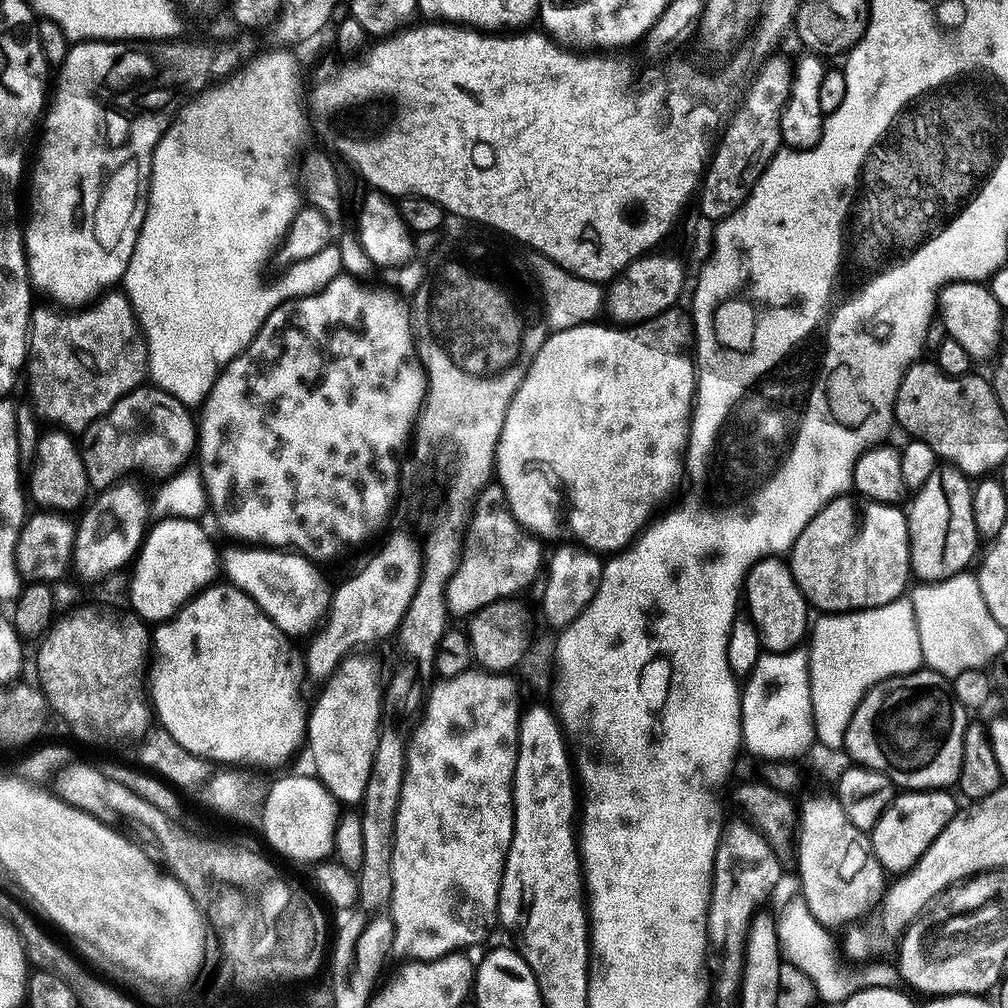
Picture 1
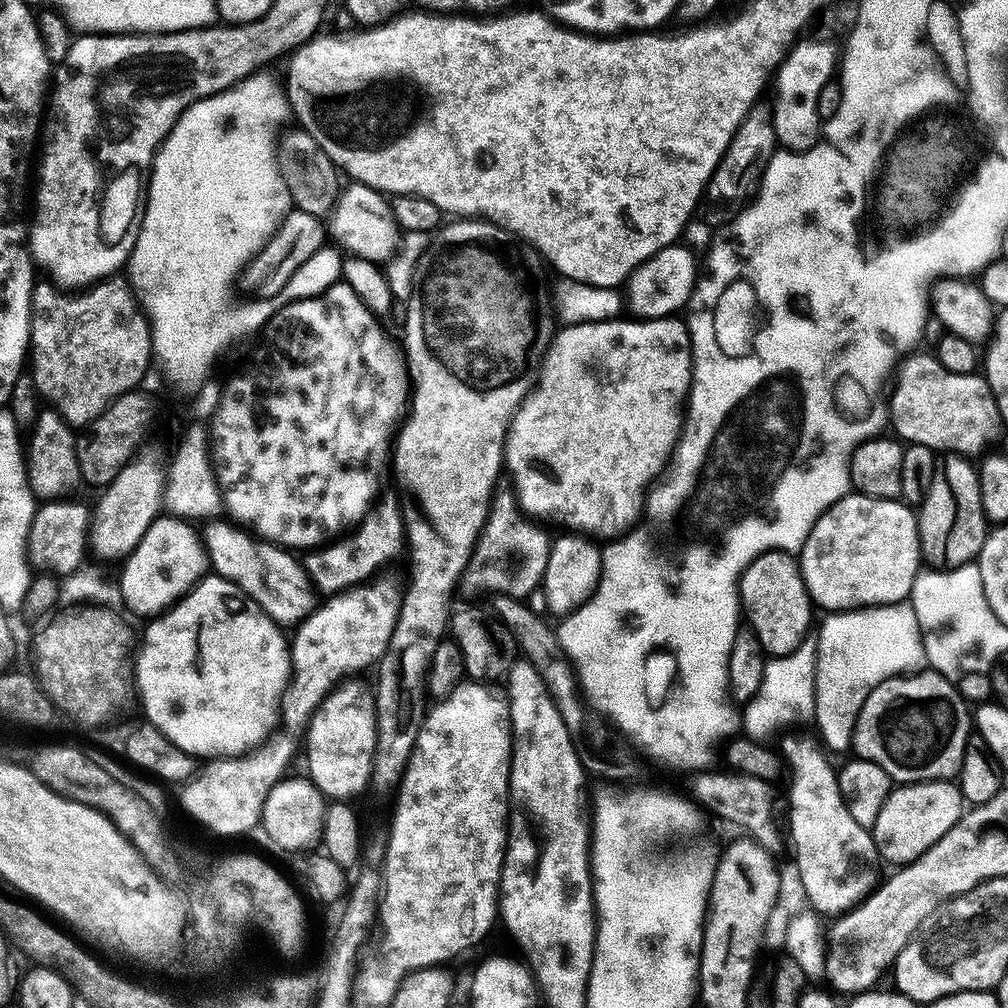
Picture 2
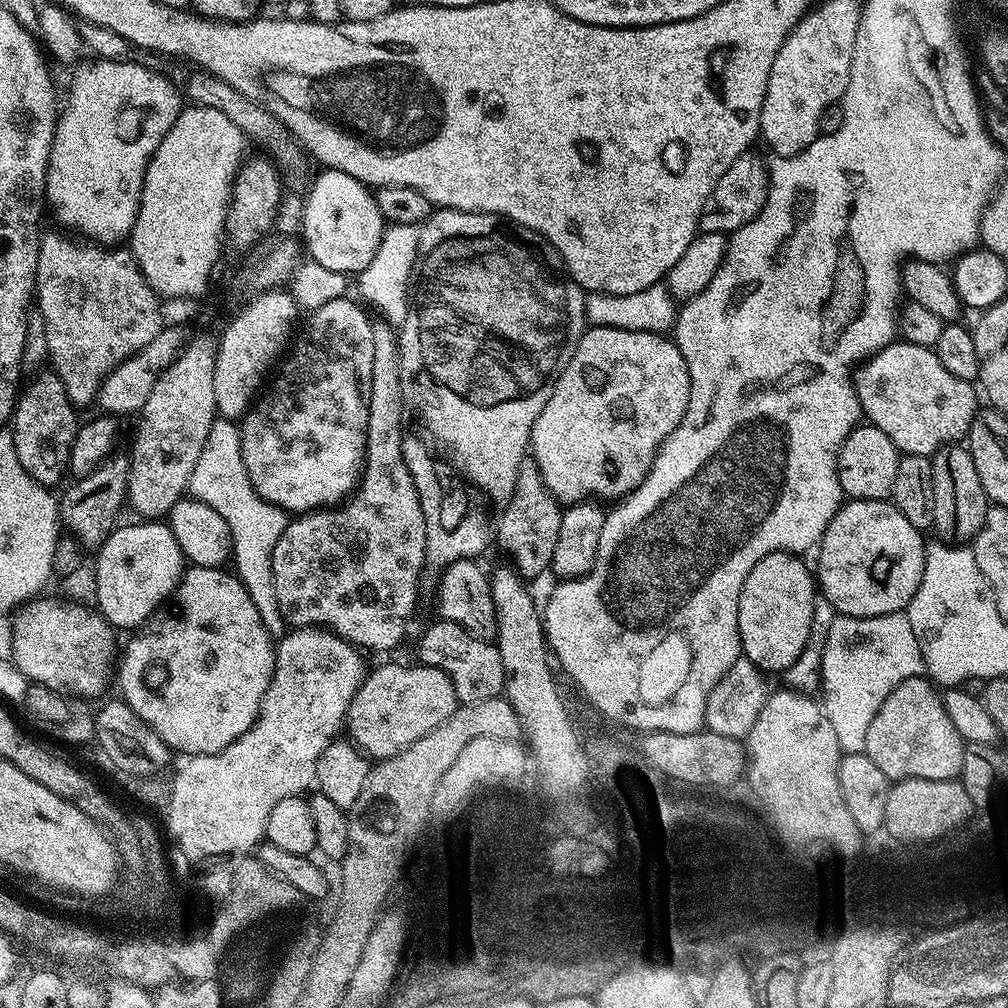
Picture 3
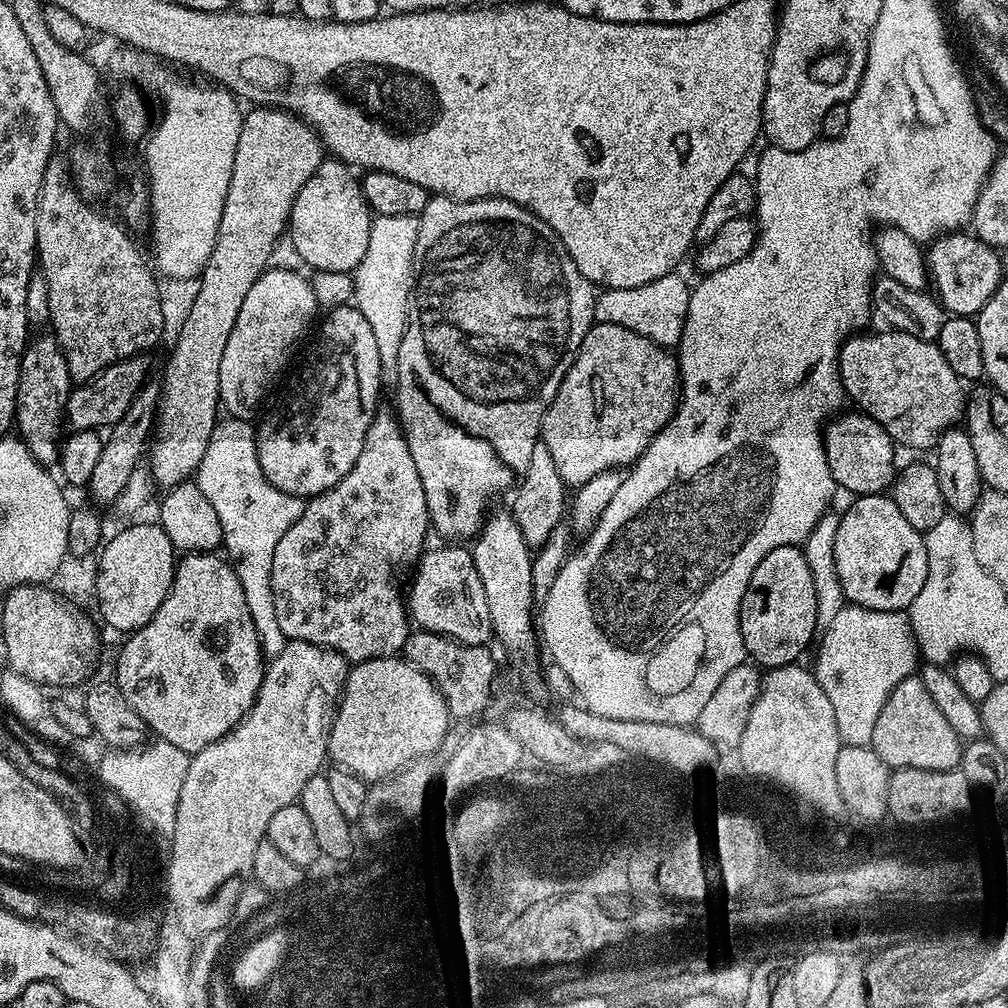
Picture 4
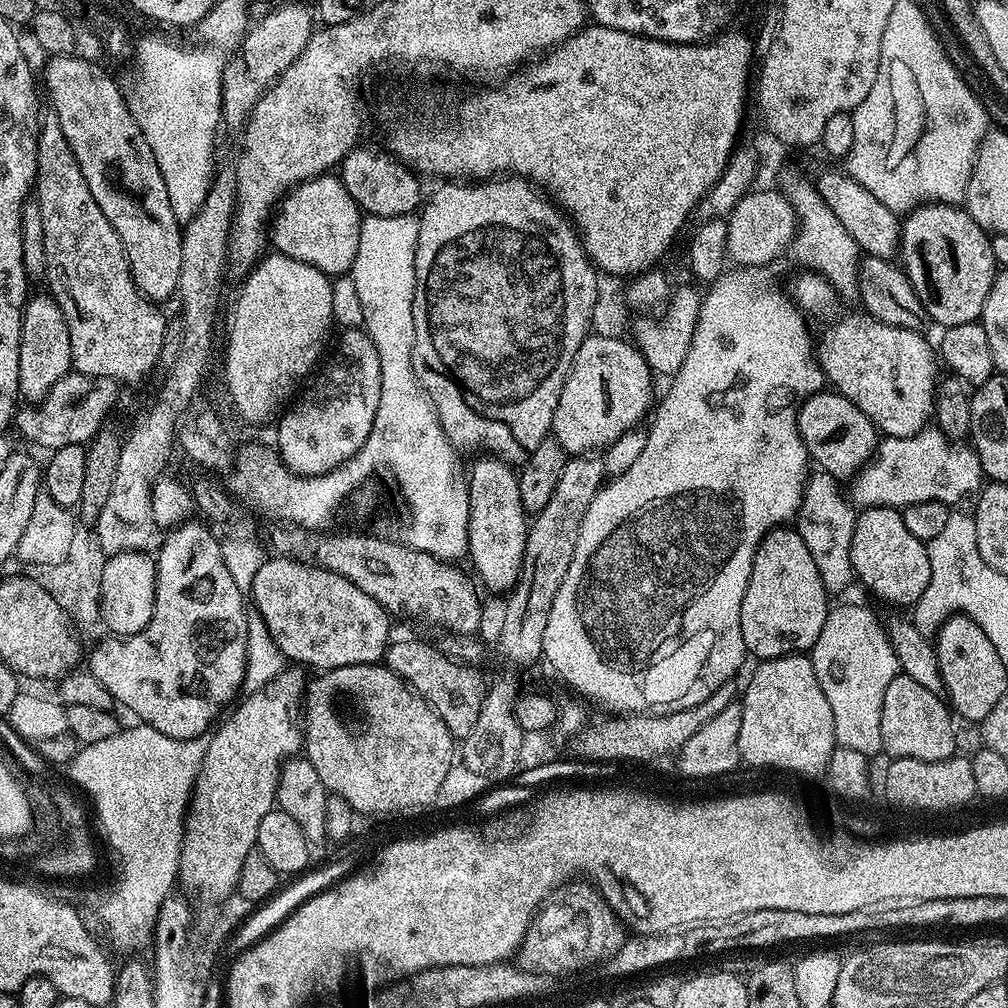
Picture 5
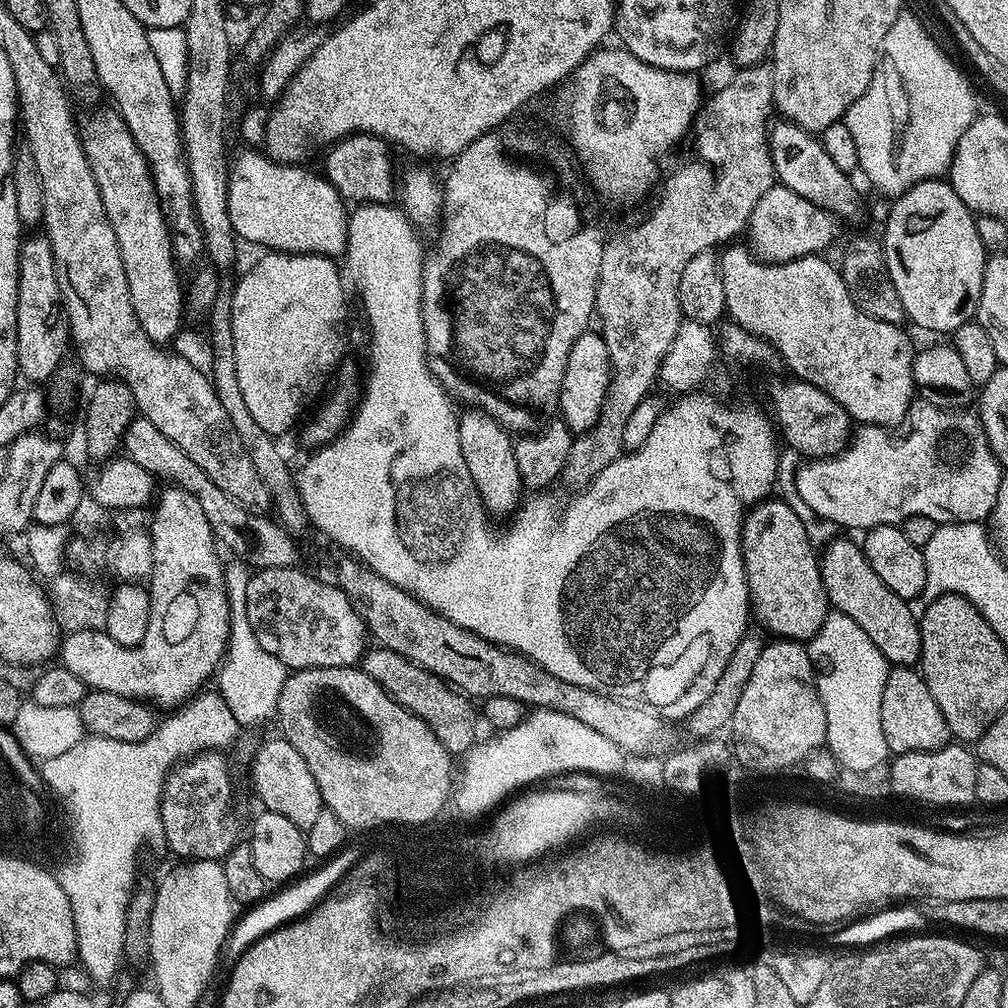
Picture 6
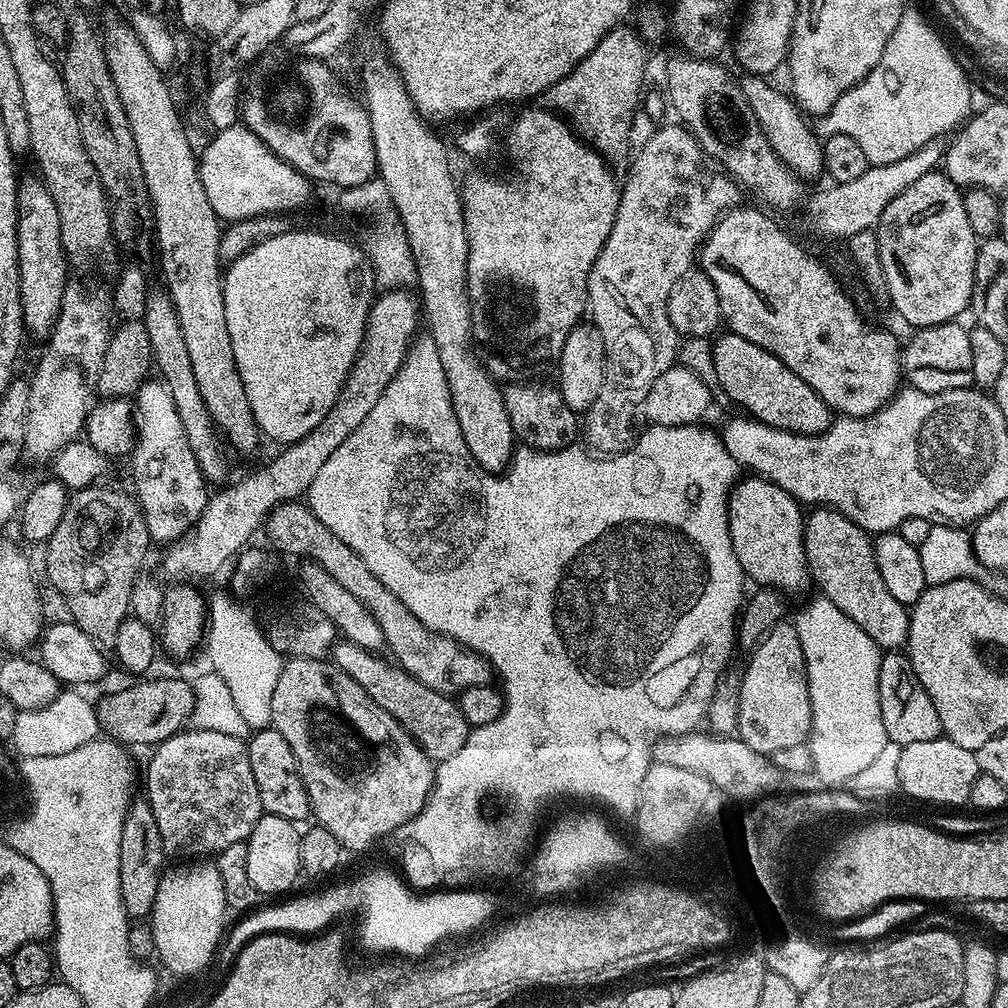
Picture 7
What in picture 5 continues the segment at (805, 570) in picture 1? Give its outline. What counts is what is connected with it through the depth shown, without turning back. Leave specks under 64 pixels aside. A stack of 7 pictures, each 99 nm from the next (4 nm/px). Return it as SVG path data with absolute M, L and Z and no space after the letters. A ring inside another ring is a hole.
M865 508L857 515L854 536L850 542L850 562L852 563L855 579L859 583L861 580L878 599L885 600L888 604L905 604L905 606L915 604L918 598L922 598L922 590L926 590L926 582L930 582L930 558L928 557L925 541L914 538L914 534L910 534L910 530L906 530L906 522L903 515L895 508Z

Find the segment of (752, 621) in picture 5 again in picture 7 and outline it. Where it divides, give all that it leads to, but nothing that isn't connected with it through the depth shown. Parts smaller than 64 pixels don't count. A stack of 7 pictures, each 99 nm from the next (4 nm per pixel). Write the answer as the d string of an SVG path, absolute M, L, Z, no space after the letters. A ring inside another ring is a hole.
M755 474L747 478L735 484L728 495L730 542L734 546L740 569L749 581L757 580L757 585L774 588L785 594L800 592L810 584L804 549L806 516L802 505L774 482Z

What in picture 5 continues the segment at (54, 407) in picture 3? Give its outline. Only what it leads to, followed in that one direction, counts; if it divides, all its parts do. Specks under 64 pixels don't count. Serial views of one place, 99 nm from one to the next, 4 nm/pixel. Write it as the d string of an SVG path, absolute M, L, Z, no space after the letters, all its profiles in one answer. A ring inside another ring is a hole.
M50 294L29 295L24 306L20 349L18 350L18 386L21 397L28 402L39 402L63 376L73 371L70 350L70 330L58 302Z

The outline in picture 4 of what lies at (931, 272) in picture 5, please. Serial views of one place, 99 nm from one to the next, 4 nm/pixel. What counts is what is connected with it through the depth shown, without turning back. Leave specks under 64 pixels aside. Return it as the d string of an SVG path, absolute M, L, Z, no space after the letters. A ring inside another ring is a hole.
M967 231L949 232L933 241L926 252L931 287L945 313L975 317L990 302L1002 283L1000 254Z

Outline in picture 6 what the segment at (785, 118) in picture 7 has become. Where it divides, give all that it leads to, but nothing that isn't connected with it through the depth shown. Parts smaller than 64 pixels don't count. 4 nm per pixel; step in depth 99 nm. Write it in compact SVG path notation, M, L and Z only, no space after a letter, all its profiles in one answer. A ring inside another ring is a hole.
M780 118L777 121L777 124L775 121L771 125L768 134L777 181L837 218L854 215L860 208L860 196L852 185L853 177L838 170L838 166L830 159L830 154L826 154L822 142L813 133L789 120Z

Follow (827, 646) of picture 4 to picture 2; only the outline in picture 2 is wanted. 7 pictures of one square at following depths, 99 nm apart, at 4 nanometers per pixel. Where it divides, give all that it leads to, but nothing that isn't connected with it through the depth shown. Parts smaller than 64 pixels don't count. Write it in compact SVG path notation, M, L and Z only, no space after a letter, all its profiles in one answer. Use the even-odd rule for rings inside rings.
M911 603L877 604L875 608L857 608L850 612L834 612L823 617L816 638L816 719L819 739L829 753L848 752L858 714L874 686L892 676L911 674L925 667L924 643Z

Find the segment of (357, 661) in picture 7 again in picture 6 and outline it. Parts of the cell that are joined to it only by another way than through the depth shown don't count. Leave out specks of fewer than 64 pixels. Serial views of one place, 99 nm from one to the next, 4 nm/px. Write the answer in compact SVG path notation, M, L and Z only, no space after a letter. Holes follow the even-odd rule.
M379 646L369 647L365 651L362 667L366 674L370 674L370 678L374 678L374 682L382 685L406 710L425 720L430 730L434 730L438 742L442 742L442 746L446 746L448 752L464 754L477 743L476 724L472 721L473 701L464 693L457 692L442 677L426 671L413 660L407 660L394 650Z

